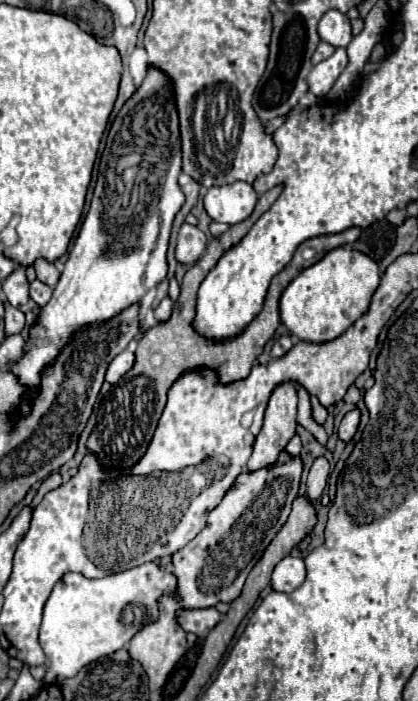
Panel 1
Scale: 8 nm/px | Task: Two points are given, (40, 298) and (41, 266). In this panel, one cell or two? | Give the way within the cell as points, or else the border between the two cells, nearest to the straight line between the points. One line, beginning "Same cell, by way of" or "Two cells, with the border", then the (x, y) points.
Two cells, with the border (37, 279), (41, 282), (44, 282), (45, 284), (47, 284), (47, 286), (50, 286), (53, 289)

